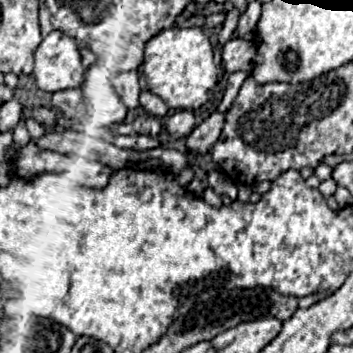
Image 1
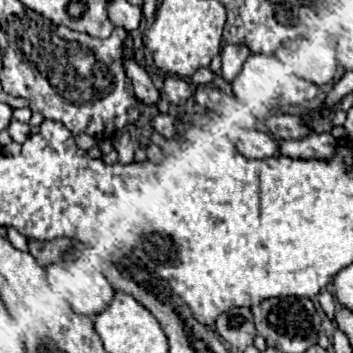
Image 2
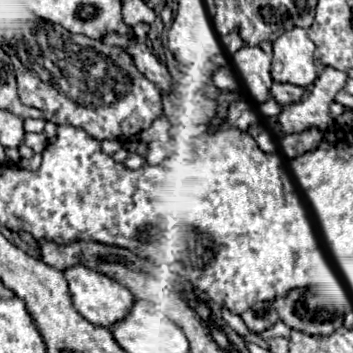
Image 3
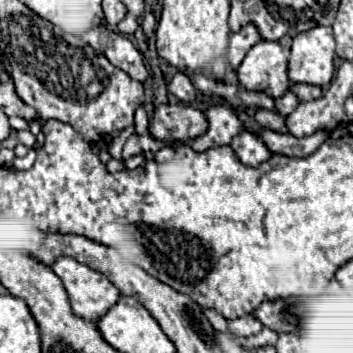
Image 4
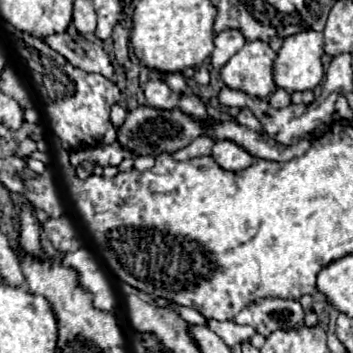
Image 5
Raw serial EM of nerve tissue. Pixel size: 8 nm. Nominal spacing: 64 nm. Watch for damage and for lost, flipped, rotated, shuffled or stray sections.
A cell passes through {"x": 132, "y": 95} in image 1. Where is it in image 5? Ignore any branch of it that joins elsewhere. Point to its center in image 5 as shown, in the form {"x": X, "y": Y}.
{"x": 229, "y": 43}

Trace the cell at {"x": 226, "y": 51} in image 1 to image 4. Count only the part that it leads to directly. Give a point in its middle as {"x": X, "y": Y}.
{"x": 115, "y": 11}

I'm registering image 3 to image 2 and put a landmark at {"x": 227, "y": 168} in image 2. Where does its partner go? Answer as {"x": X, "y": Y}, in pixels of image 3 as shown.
{"x": 250, "y": 161}

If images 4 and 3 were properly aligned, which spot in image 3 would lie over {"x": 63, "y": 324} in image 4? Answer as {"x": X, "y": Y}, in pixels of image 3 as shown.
{"x": 68, "y": 327}

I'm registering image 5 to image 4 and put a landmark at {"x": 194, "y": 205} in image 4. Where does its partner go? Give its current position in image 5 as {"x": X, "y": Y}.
{"x": 175, "y": 210}

